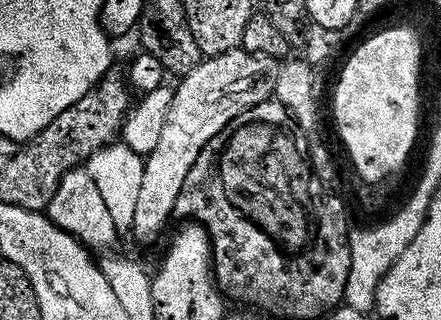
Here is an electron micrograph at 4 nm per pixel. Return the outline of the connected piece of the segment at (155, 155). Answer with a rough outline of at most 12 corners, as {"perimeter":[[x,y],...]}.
{"perimeter":[[273,57],[201,59],[147,153],[130,235],[173,219],[198,154],[276,91]]}

